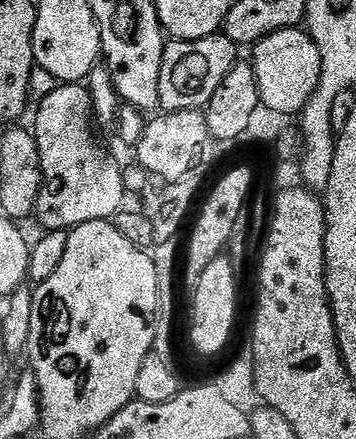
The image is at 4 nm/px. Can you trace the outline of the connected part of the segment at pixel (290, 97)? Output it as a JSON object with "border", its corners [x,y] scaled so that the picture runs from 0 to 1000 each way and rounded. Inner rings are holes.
{"border":[[[831,62],[767,73],[711,103],[708,118],[736,237],[787,260],[823,264],[846,257],[848,246],[876,223],[902,178],[899,114],[868,71]]]}

